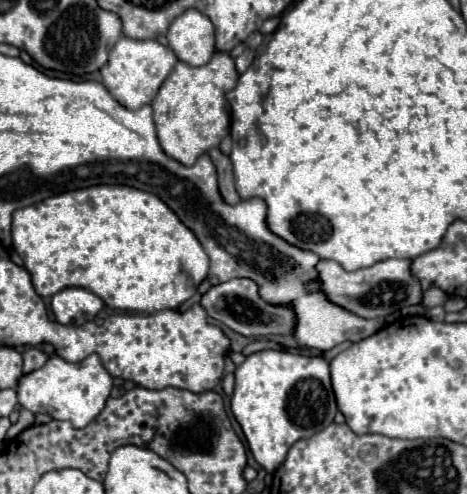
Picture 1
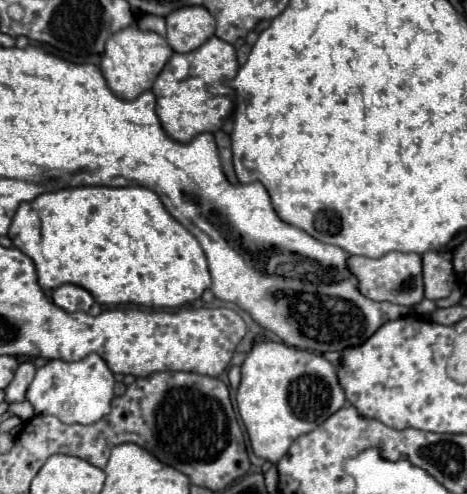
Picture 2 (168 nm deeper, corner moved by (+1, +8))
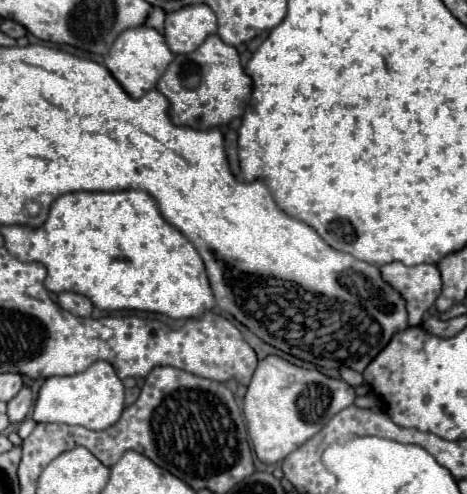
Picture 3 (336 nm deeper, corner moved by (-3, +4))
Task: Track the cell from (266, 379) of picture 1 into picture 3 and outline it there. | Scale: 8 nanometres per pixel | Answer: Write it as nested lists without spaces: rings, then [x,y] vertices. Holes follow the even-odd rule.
[[[275,354],[259,360],[243,400],[247,432],[257,458],[263,464],[281,462],[297,446],[315,436],[337,412],[351,406],[355,396],[353,386],[325,376],[317,368],[301,368]]]

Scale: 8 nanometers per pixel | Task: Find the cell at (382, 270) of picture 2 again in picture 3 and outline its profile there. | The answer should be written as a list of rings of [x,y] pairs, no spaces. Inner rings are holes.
[[[385,264],[379,266],[383,280],[397,288],[401,296],[405,296],[407,312],[409,312],[409,326],[421,326],[423,314],[435,304],[435,298],[441,292],[441,276],[435,264],[419,264],[419,266],[405,266],[405,264]]]

